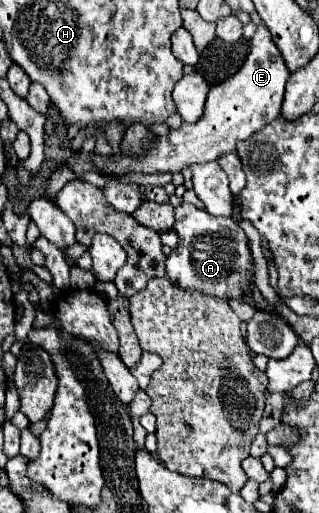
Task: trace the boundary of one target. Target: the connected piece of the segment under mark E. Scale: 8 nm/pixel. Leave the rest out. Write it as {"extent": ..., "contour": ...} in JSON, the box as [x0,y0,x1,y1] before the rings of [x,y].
{"extent":[91,26,289,176],"contour":[[[259,26],[251,40],[251,50],[241,70],[235,76],[227,78],[225,82],[211,86],[207,104],[205,104],[205,114],[197,124],[183,122],[183,126],[177,130],[171,130],[167,138],[159,138],[155,144],[149,146],[141,162],[127,158],[123,154],[117,164],[109,164],[109,166],[107,166],[109,158],[93,156],[91,160],[95,168],[101,168],[101,170],[105,168],[109,170],[109,174],[115,174],[115,176],[127,174],[127,172],[143,172],[143,174],[173,172],[175,174],[195,162],[219,160],[219,156],[227,152],[235,152],[235,146],[239,140],[247,140],[253,132],[271,124],[279,116],[287,78],[289,78],[289,70],[281,58],[279,48],[271,42],[267,26]]]}

